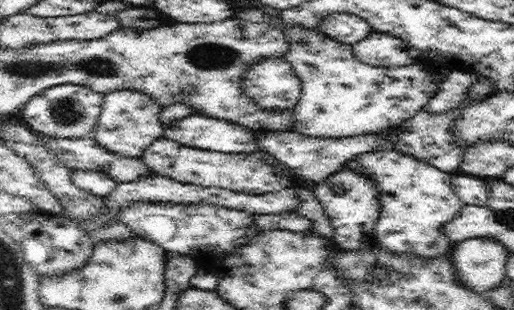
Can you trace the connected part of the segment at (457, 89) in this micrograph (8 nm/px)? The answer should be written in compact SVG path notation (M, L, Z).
M451 69L447 74L447 79L439 85L439 90L424 109L432 113L447 113L455 109L468 98L468 91L475 83L477 83L476 73Z

